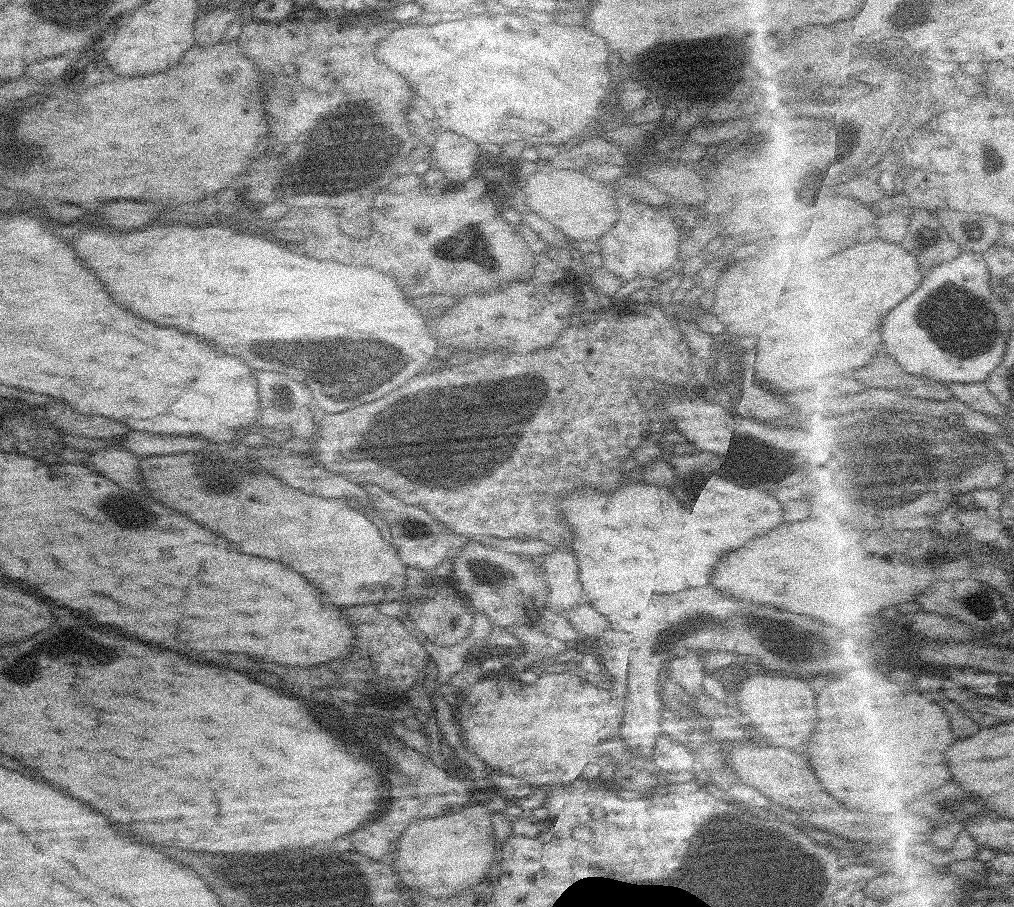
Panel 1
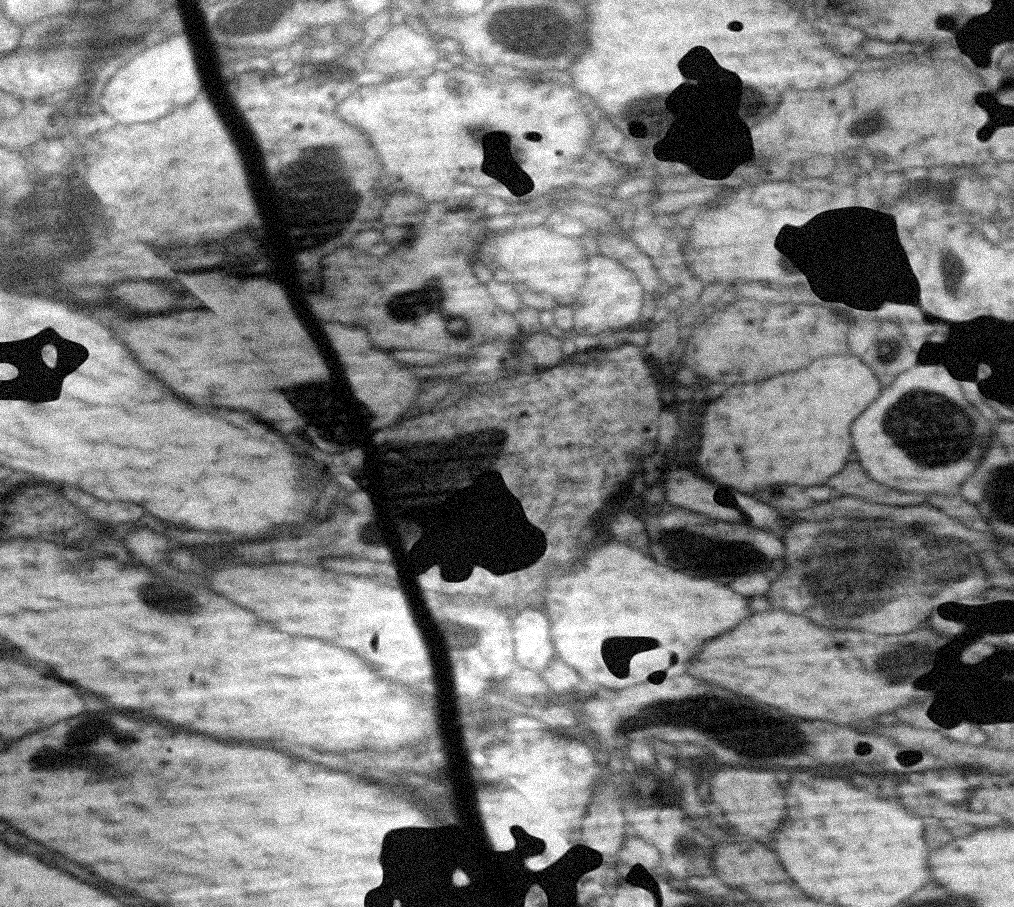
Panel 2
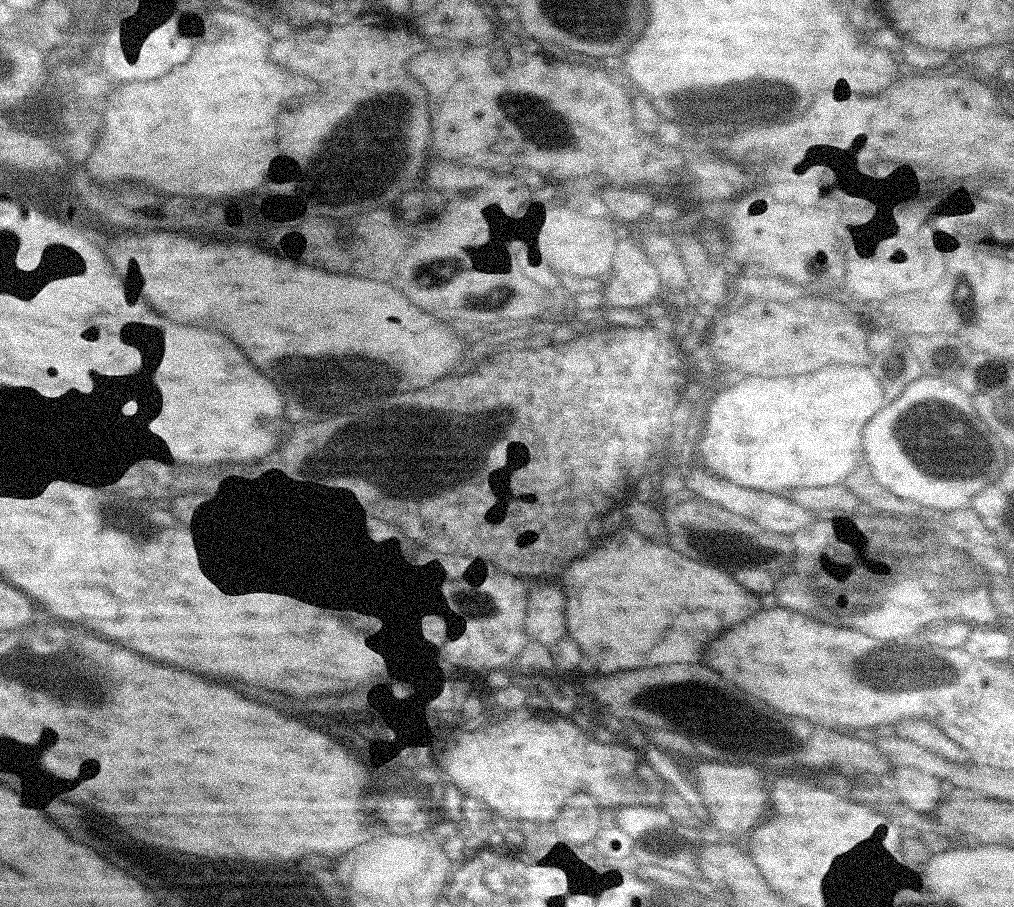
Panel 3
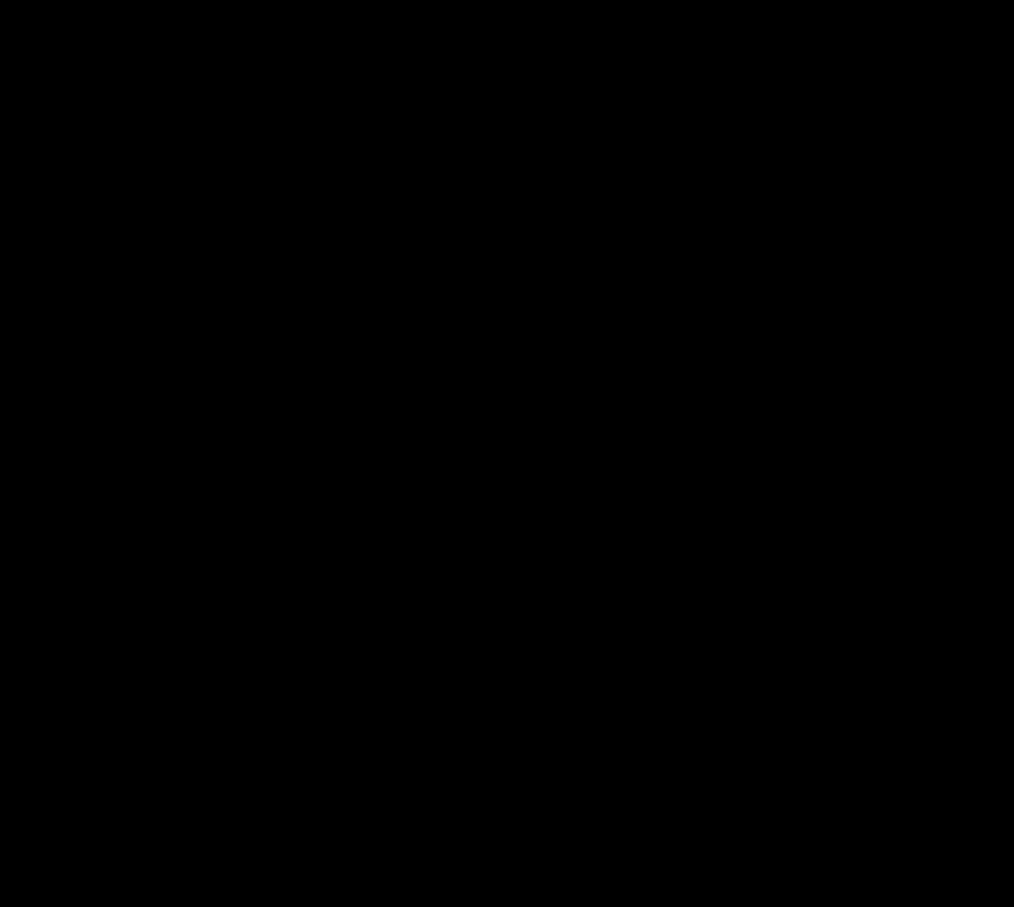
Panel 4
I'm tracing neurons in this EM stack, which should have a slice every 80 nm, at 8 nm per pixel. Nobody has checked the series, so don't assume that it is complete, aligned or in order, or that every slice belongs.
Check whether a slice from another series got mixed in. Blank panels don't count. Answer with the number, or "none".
none

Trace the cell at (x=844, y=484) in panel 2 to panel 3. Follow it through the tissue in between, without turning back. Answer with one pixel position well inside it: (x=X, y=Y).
(x=861, y=485)

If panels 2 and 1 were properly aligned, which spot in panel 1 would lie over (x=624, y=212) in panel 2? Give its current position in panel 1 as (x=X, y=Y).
(x=655, y=164)

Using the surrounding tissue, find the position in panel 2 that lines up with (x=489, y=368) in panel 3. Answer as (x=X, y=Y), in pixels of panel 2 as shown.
(x=469, y=401)

